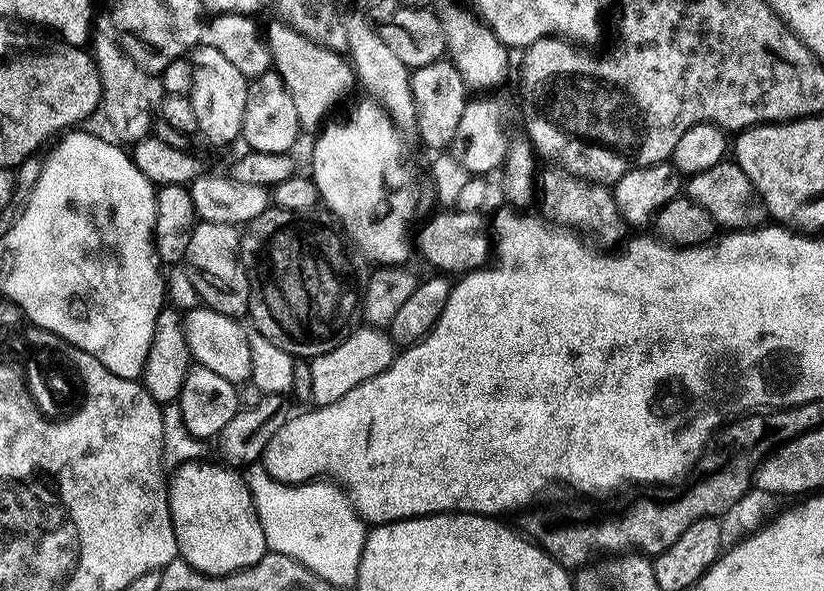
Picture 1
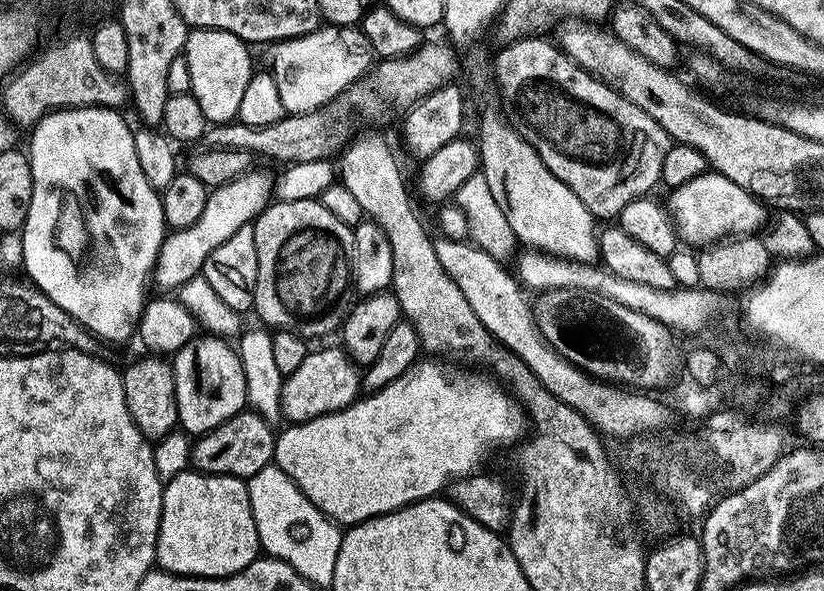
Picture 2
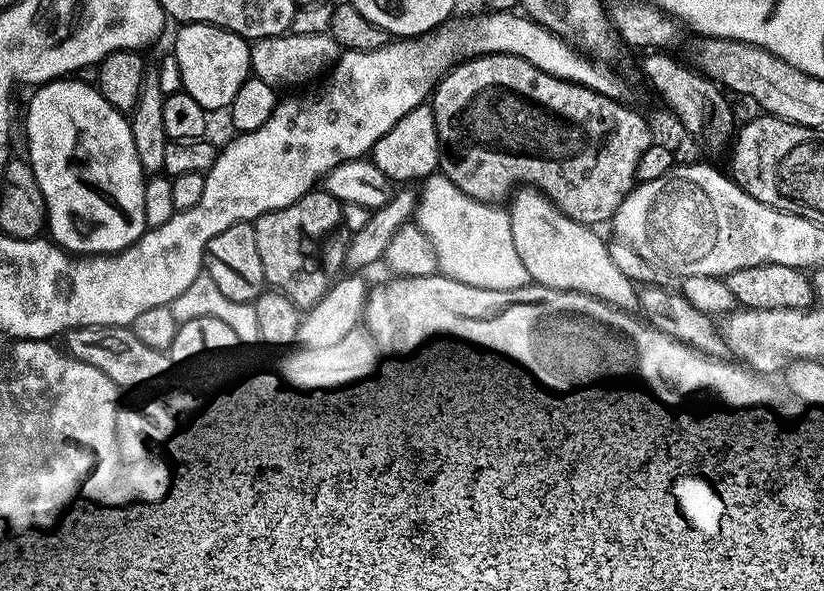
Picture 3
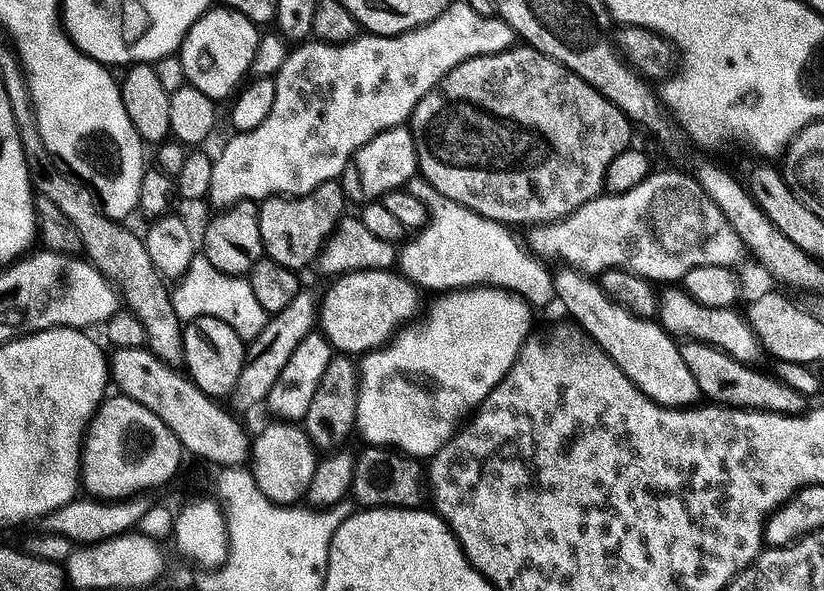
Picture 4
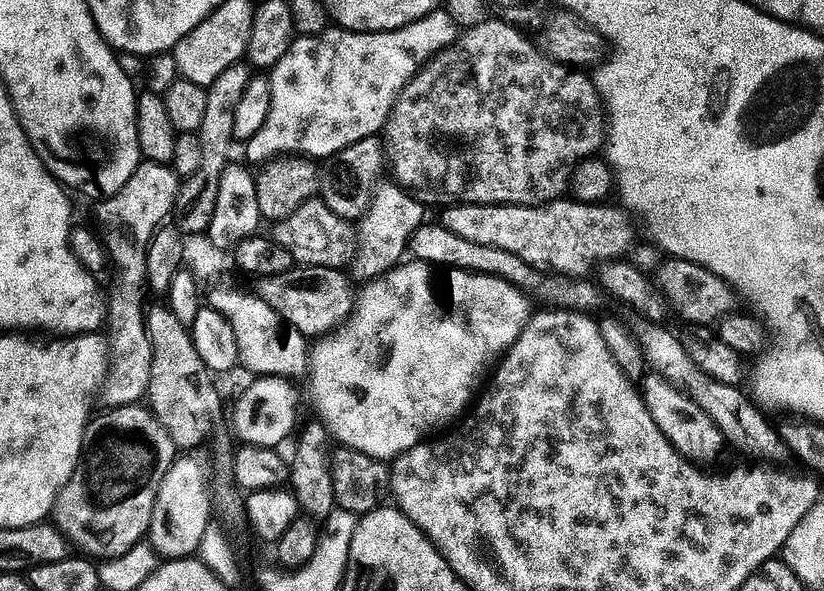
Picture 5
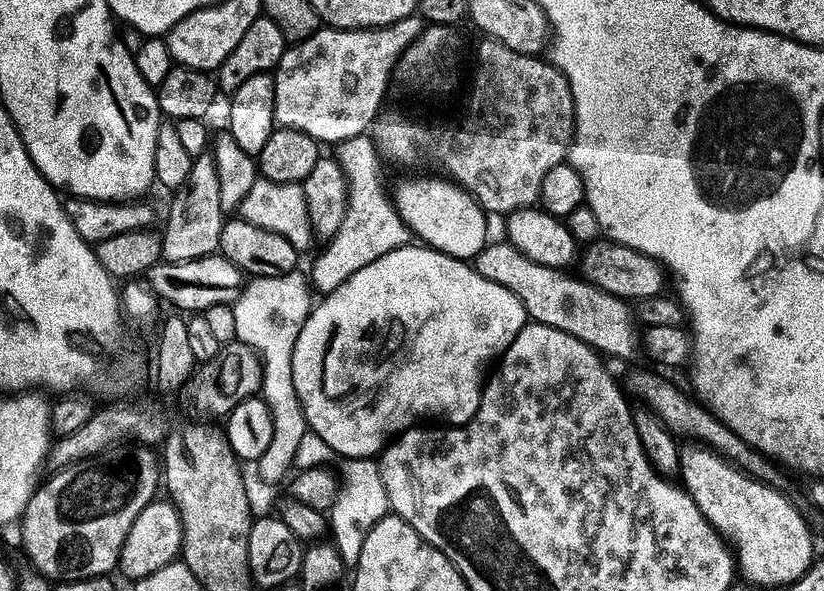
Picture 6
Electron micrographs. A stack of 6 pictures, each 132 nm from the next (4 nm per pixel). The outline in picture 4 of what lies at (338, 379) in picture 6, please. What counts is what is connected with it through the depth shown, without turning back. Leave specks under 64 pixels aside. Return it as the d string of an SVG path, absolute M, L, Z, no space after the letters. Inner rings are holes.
M475 287L472 289L461 289L459 291L447 291L437 295L437 299L432 305L427 305L426 311L414 323L406 328L400 329L396 337L393 338L385 348L380 348L377 352L370 352L359 361L359 392L357 394L357 420L356 428L358 436L365 441L365 445L374 448L393 449L403 454L405 457L413 457L420 462L431 461L432 457L446 446L448 441L456 435L462 422L467 421L475 413L481 404L486 402L486 398L492 393L500 383L510 374L514 362L518 358L520 351L524 349L524 343L531 337L532 314L534 314L531 304L512 292L494 287Z

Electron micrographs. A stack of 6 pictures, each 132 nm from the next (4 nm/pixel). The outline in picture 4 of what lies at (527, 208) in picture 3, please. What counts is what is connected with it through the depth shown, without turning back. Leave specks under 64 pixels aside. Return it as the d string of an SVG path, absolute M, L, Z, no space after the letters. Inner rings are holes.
M565 267L563 271L555 273L556 299L559 306L564 307L573 316L571 319L599 344L602 351L622 370L622 374L626 374L626 378L630 378L630 382L634 382L634 386L638 386L638 390L646 394L646 398L650 398L664 408L686 409L701 403L702 395L698 382L694 380L694 375L686 364L681 345L661 323L655 319L643 320L641 316L636 316L635 313L614 304L593 277L583 275L574 268Z

